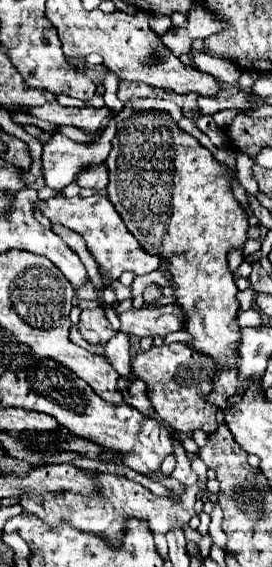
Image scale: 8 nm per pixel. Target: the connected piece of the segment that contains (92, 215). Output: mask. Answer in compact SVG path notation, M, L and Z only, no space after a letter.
M57 195L47 201L35 201L35 211L41 211L51 223L59 223L75 233L79 233L85 239L87 251L93 255L93 259L99 265L99 275L117 281L123 271L133 271L135 275L145 275L155 271L161 265L161 259L155 255L149 255L141 249L137 239L127 231L125 223L121 221L119 213L111 205L107 197L93 195L93 197L63 197Z

